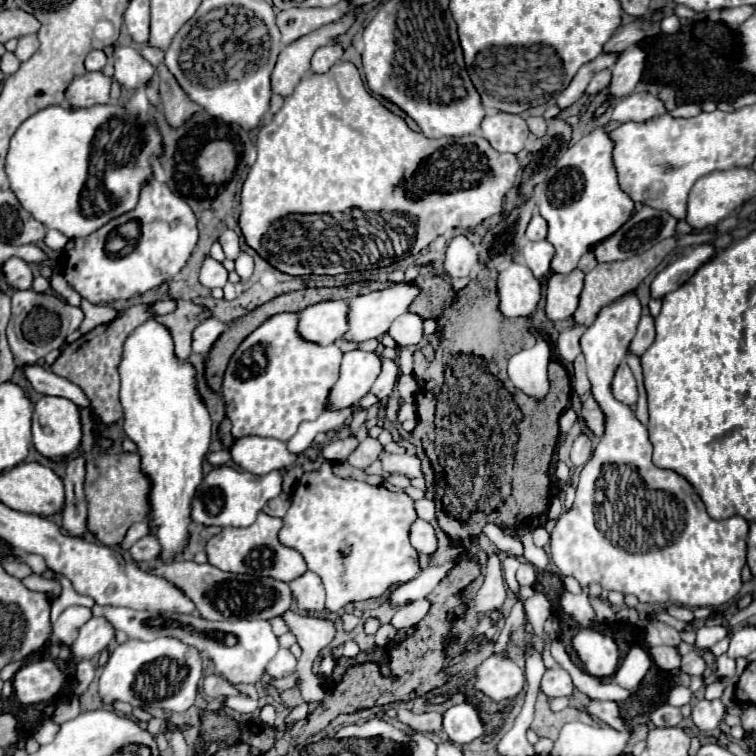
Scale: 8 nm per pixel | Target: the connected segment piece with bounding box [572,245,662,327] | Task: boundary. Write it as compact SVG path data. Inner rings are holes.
M660 245L652 247L650 251L644 251L642 255L634 255L630 259L624 259L624 261L614 261L614 263L600 263L594 267L594 271L590 271L584 279L584 289L580 293L580 303L578 303L578 309L576 313L572 315L572 321L576 325L590 325L594 321L594 315L608 303L612 303L614 299L622 297L624 293L628 291L634 291L638 285L640 285L640 277L644 279L660 261L662 261L662 255L658 253Z

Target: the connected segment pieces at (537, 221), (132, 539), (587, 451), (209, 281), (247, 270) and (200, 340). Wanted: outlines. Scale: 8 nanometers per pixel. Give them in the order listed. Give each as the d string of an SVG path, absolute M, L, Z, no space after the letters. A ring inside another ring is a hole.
M536 213L530 223L528 223L528 229L526 229L526 237L530 241L540 241L540 239L546 239L546 221Z
M134 523L134 525L130 525L130 529L126 531L126 535L124 535L124 541L120 543L120 547L122 549L128 549L128 547L132 547L138 539L142 539L144 535L148 535L150 533L150 529L148 529L148 523Z
M582 433L582 435L574 441L574 445L572 445L570 459L572 459L572 463L574 463L576 467L582 467L590 457L592 457L592 441L590 441L588 435Z
M206 257L200 269L200 283L208 289L214 287L224 287L228 281L228 271L222 267L222 263L218 263L212 257Z
M242 252L235 260L235 271L242 279L248 279L254 270L254 261L248 254Z
M214 315L206 317L206 319L192 331L192 349L194 349L194 353L206 355L222 331L224 331L224 323L222 323L220 319L216 319Z

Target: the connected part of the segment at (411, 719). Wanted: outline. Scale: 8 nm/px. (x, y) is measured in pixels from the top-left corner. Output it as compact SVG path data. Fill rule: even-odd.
M388 709L388 717L398 719L400 723L412 727L414 731L428 731L436 733L442 729L442 713L438 711L428 711L428 713L412 713L408 709Z

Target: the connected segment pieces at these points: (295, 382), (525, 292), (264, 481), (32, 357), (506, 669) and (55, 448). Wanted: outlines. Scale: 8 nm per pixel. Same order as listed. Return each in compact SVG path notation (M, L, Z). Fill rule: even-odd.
M278 313L254 329L232 355L224 375L222 397L226 413L232 419L232 435L236 439L246 435L260 435L288 441L302 421L312 421L328 409L330 391L340 377L342 351L334 343L318 345L306 341L298 331L298 323L300 313ZM256 343L264 343L268 351L272 349L272 355L266 355L268 371L258 371L250 373L250 377L242 377L238 369L242 355Z
M510 261L510 265L498 273L498 309L504 317L530 317L540 301L540 291L540 281L520 261Z
M216 467L200 483L192 501L192 519L202 525L218 527L248 527L254 523L262 507L282 493L282 473L272 471L268 475L254 475L248 471L236 471L232 467Z
M32 289L28 291L14 291L12 295L12 317L6 329L10 349L14 353L14 361L18 367L22 363L36 363L38 359L46 357L52 349L60 349L64 339L80 329L80 323L84 321L84 313L78 307L70 307L66 301L62 301L56 295L48 293L36 293ZM22 359L22 363L18 363Z
M490 655L476 669L476 687L490 695L494 701L510 701L514 699L526 685L526 677L522 669L510 661L496 655Z
M44 395L32 415L32 443L48 459L72 455L80 447L82 425L78 407L64 397Z

